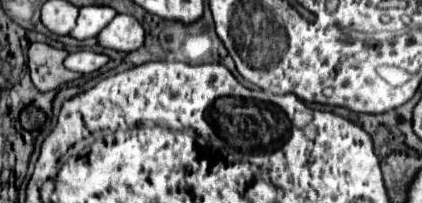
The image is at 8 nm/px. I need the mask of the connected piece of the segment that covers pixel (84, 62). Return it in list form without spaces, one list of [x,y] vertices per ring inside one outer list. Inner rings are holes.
[[[79,50],[79,52],[71,52],[65,60],[65,68],[67,70],[75,70],[79,74],[91,74],[101,70],[111,58],[107,54],[101,52],[93,52],[93,50]]]

